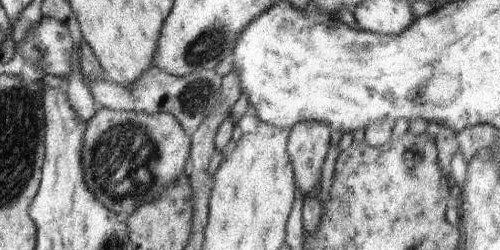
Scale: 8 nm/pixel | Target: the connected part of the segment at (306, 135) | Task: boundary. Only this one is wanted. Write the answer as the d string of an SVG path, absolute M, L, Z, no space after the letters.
M306 121L298 123L290 131L287 153L290 157L296 189L301 192L301 195L304 196L303 199L305 199L314 192L318 187L318 183L320 183L322 165L324 165L328 149L330 149L331 129L326 123Z

